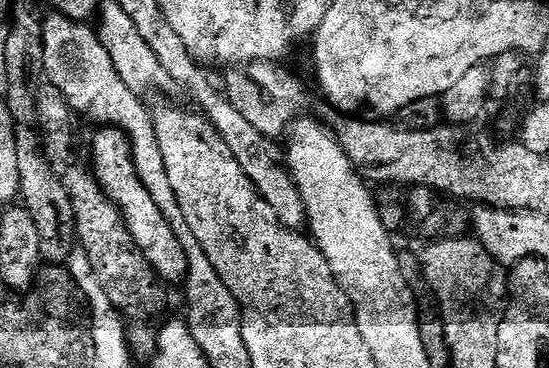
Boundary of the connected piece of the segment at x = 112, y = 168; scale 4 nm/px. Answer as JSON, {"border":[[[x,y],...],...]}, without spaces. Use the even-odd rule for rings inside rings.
{"border":[[[104,126],[91,139],[91,163],[95,173],[95,180],[103,186],[109,198],[119,206],[123,212],[123,220],[133,237],[133,241],[143,250],[144,257],[151,262],[151,268],[160,280],[168,284],[182,284],[187,278],[187,254],[181,249],[181,241],[177,241],[177,233],[165,221],[165,213],[157,209],[149,189],[139,180],[135,162],[131,156],[131,142],[127,134],[118,127]]]}

